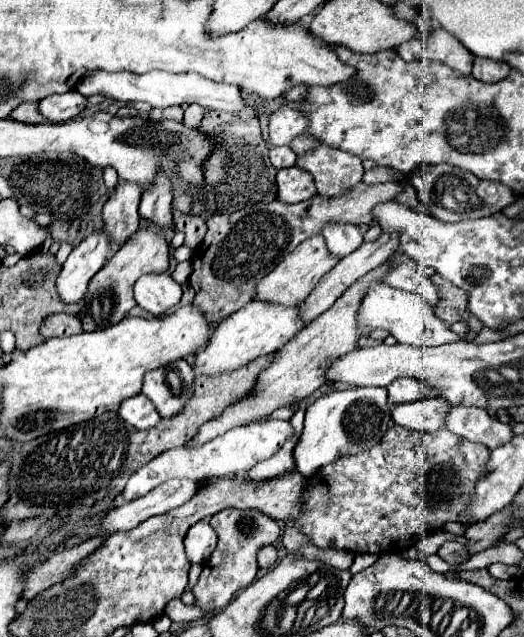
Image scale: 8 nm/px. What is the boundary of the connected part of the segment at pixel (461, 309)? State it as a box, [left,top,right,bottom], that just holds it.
[432,275,482,337]

